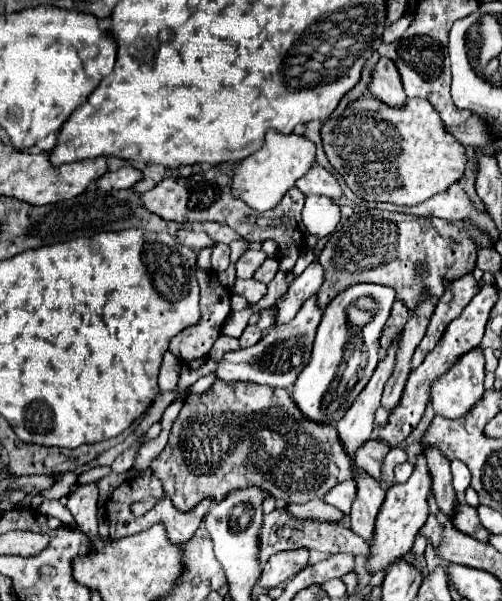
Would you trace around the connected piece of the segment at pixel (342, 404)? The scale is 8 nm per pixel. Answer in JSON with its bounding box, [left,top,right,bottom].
[292,283,396,425]

